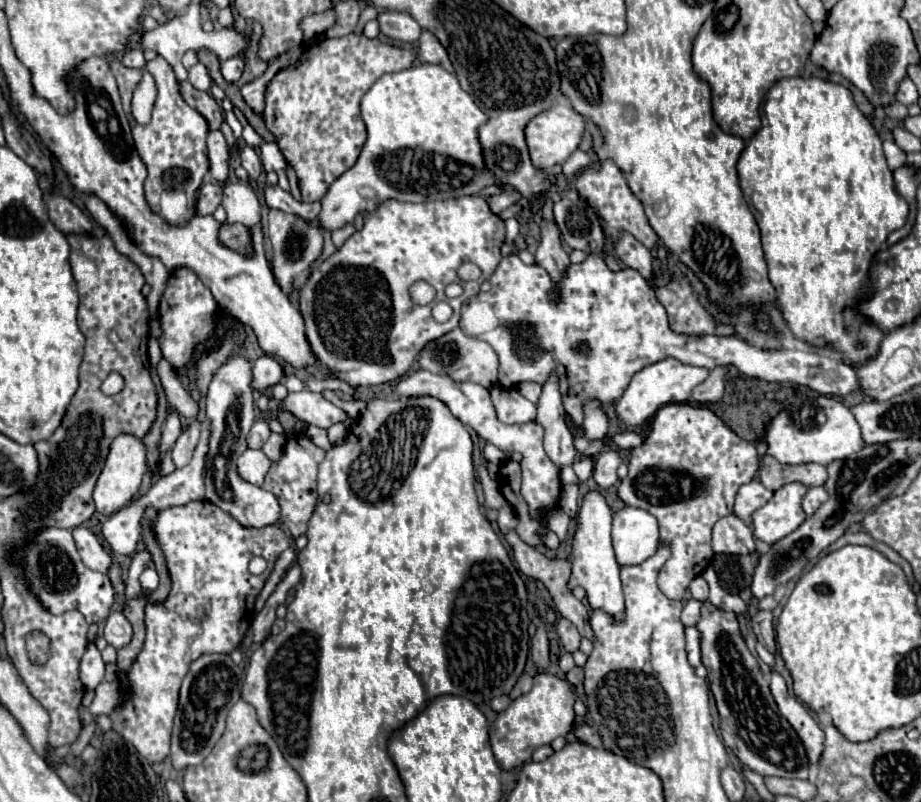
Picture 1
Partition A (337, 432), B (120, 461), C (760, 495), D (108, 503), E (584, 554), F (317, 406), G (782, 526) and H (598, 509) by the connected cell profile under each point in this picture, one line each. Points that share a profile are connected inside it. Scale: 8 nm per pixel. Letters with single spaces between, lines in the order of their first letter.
A
B D
C
E H
F
G

